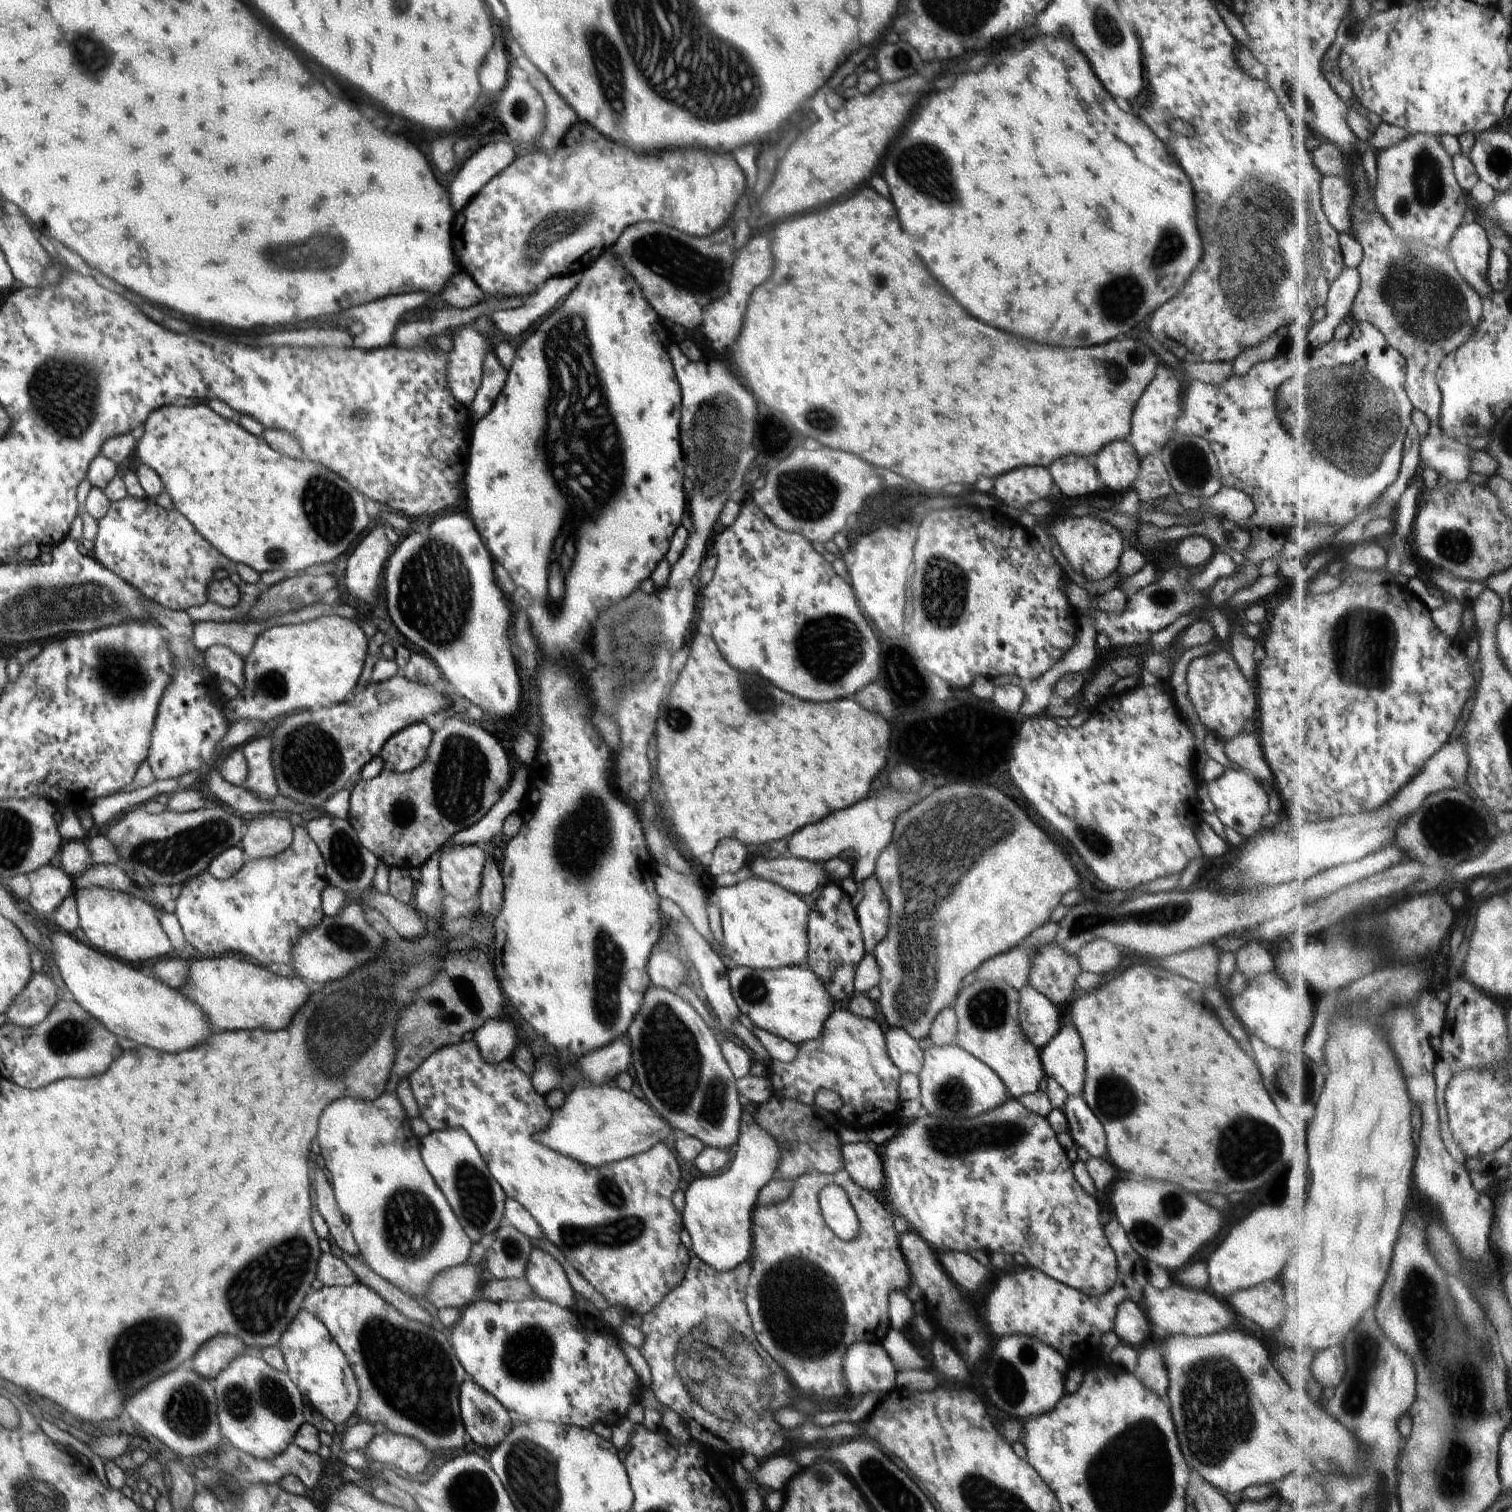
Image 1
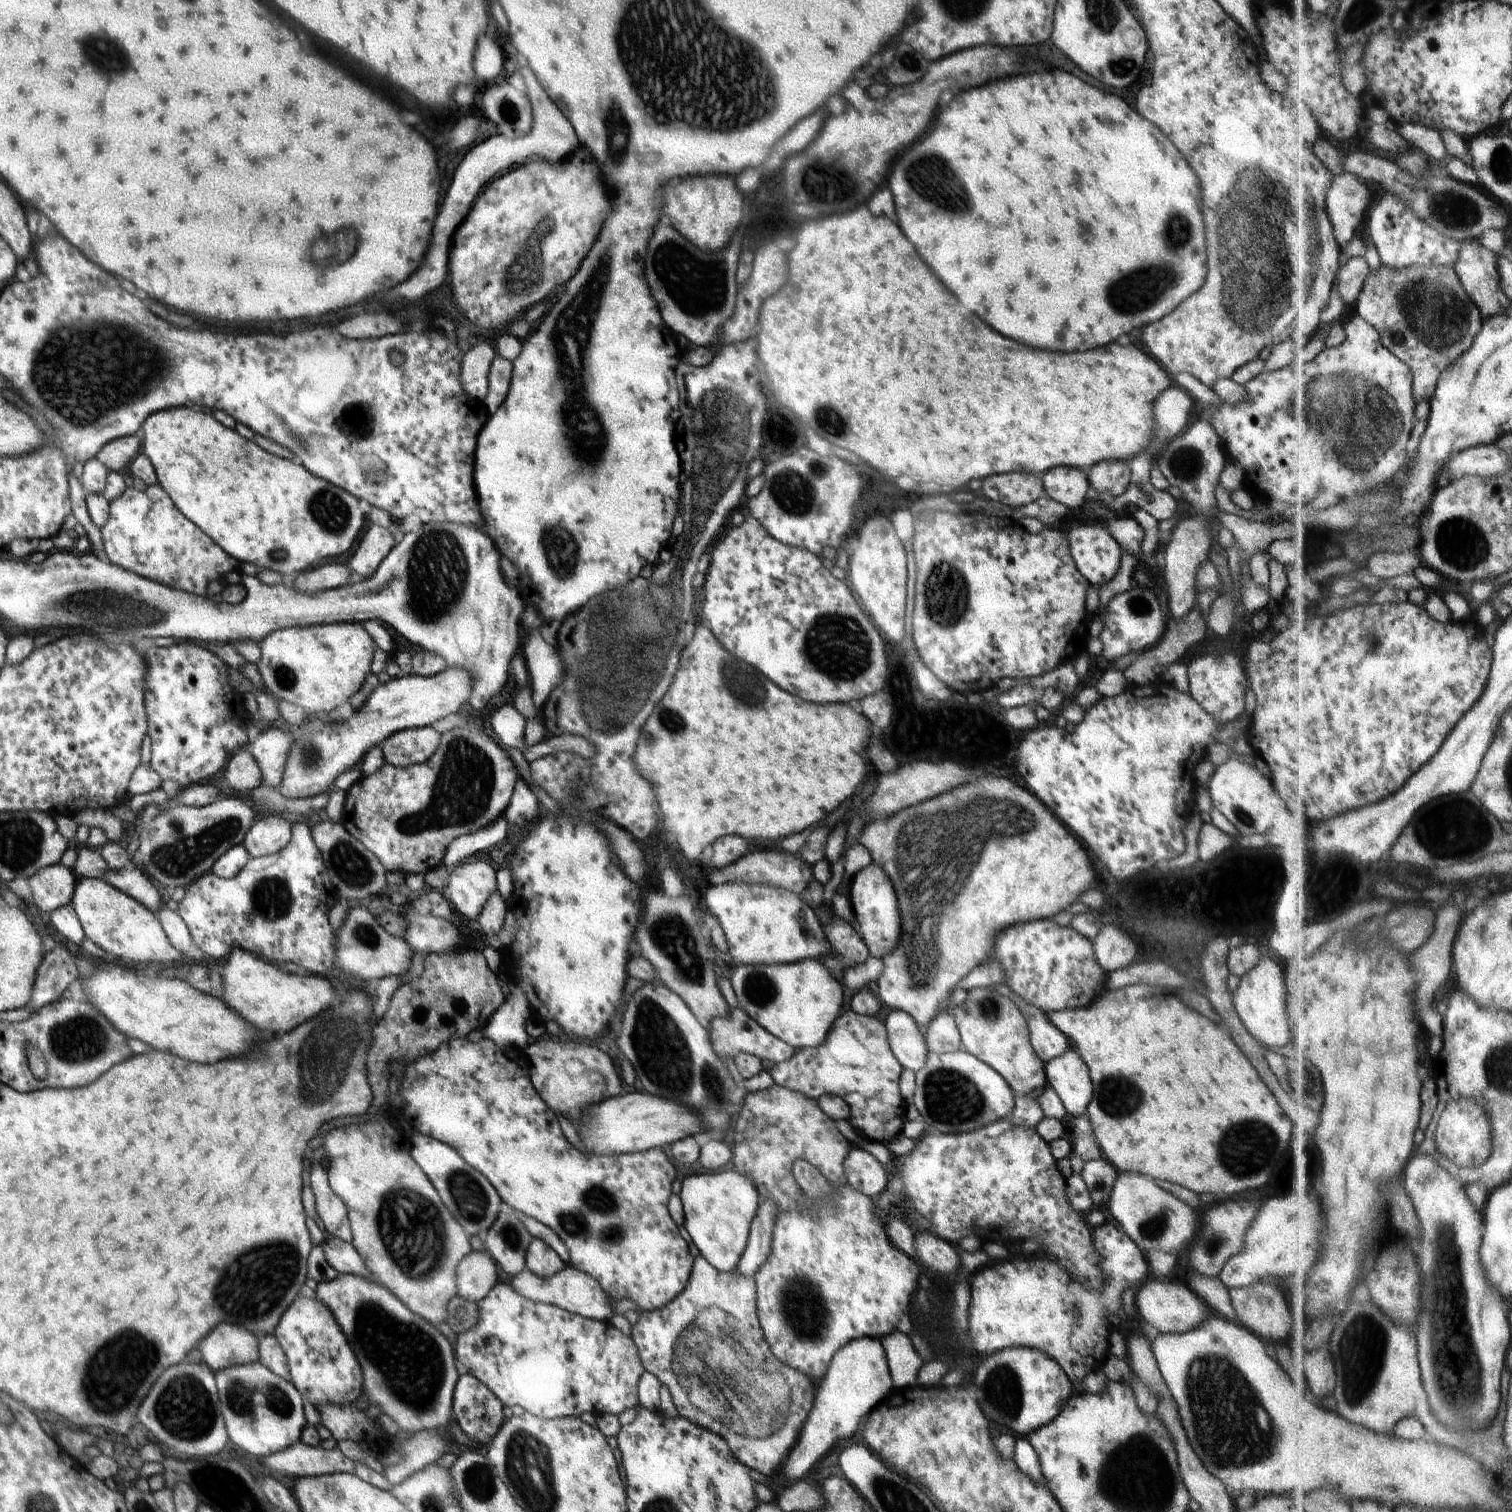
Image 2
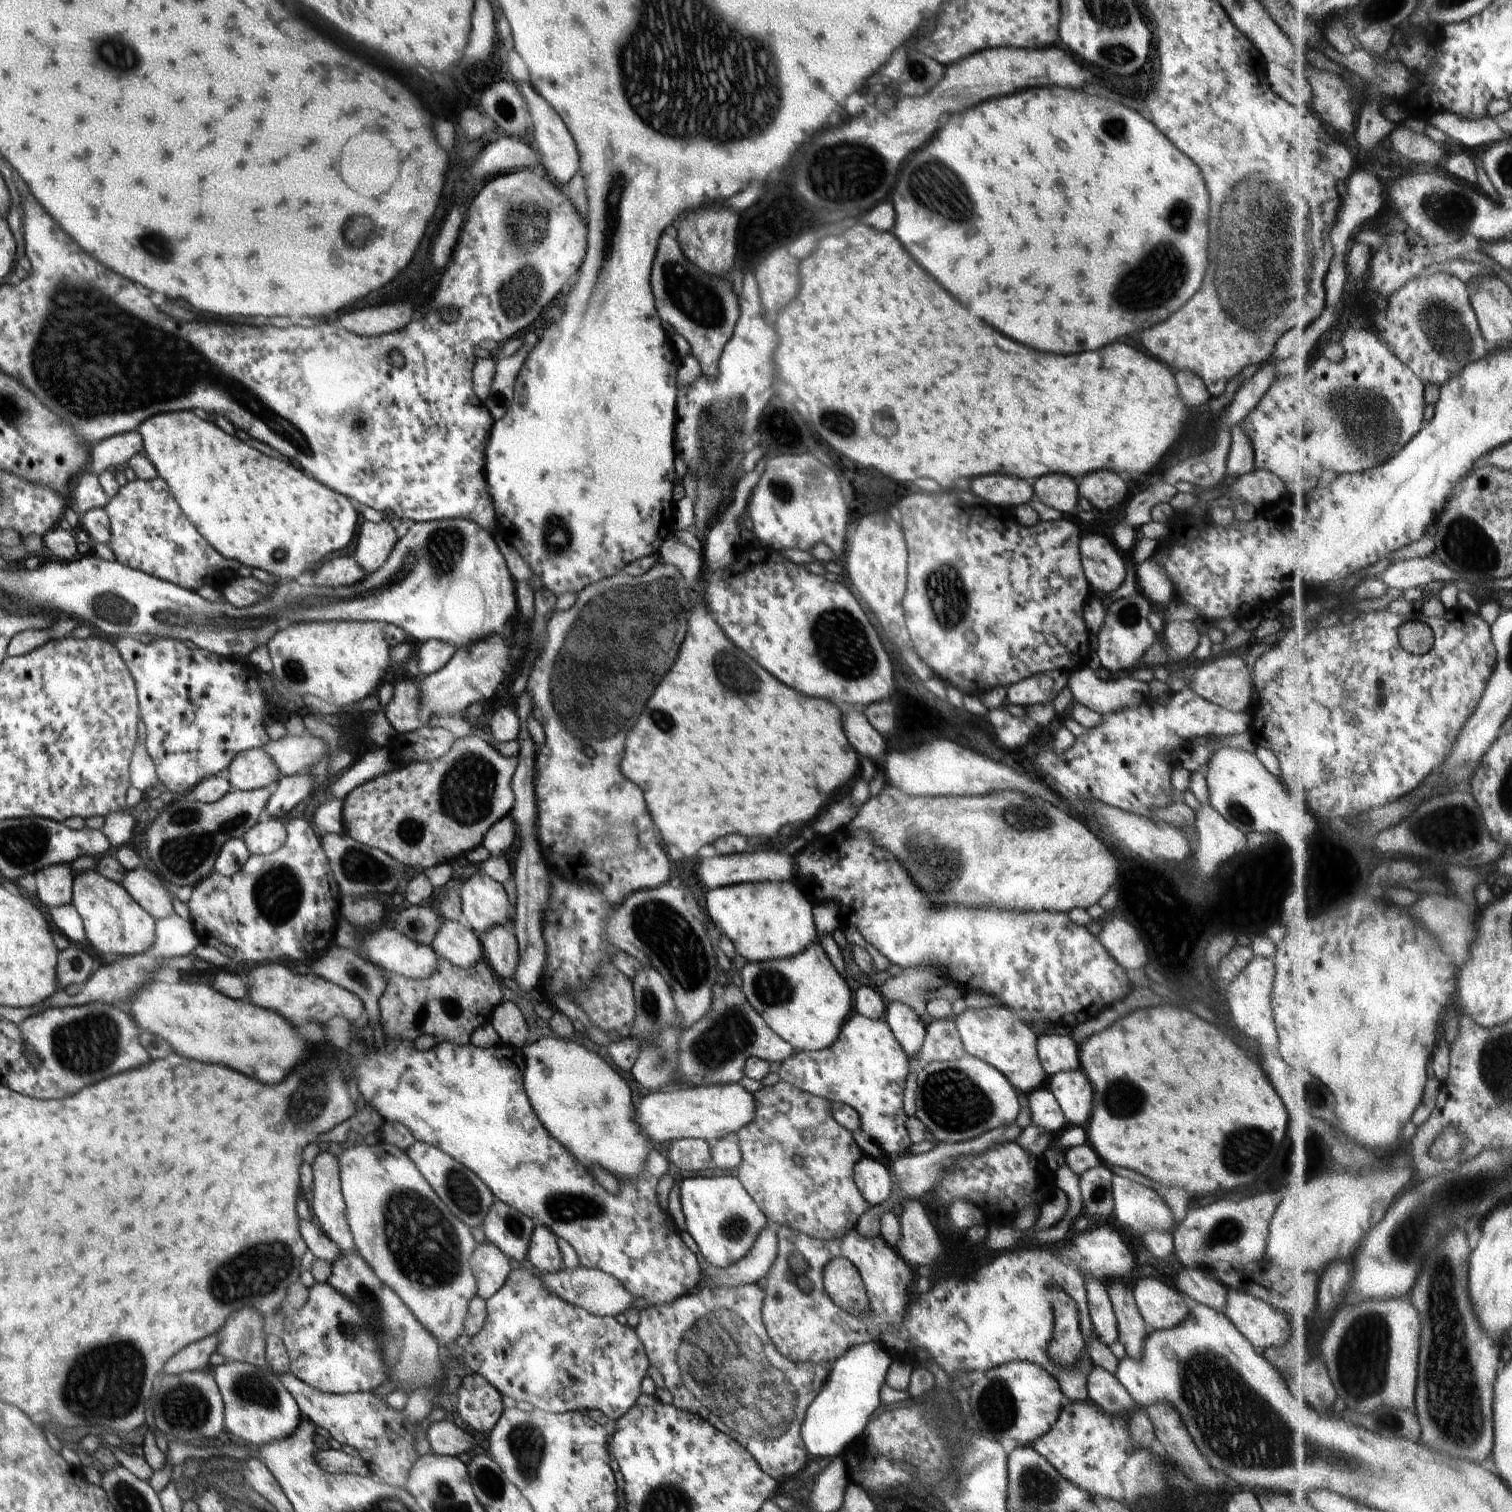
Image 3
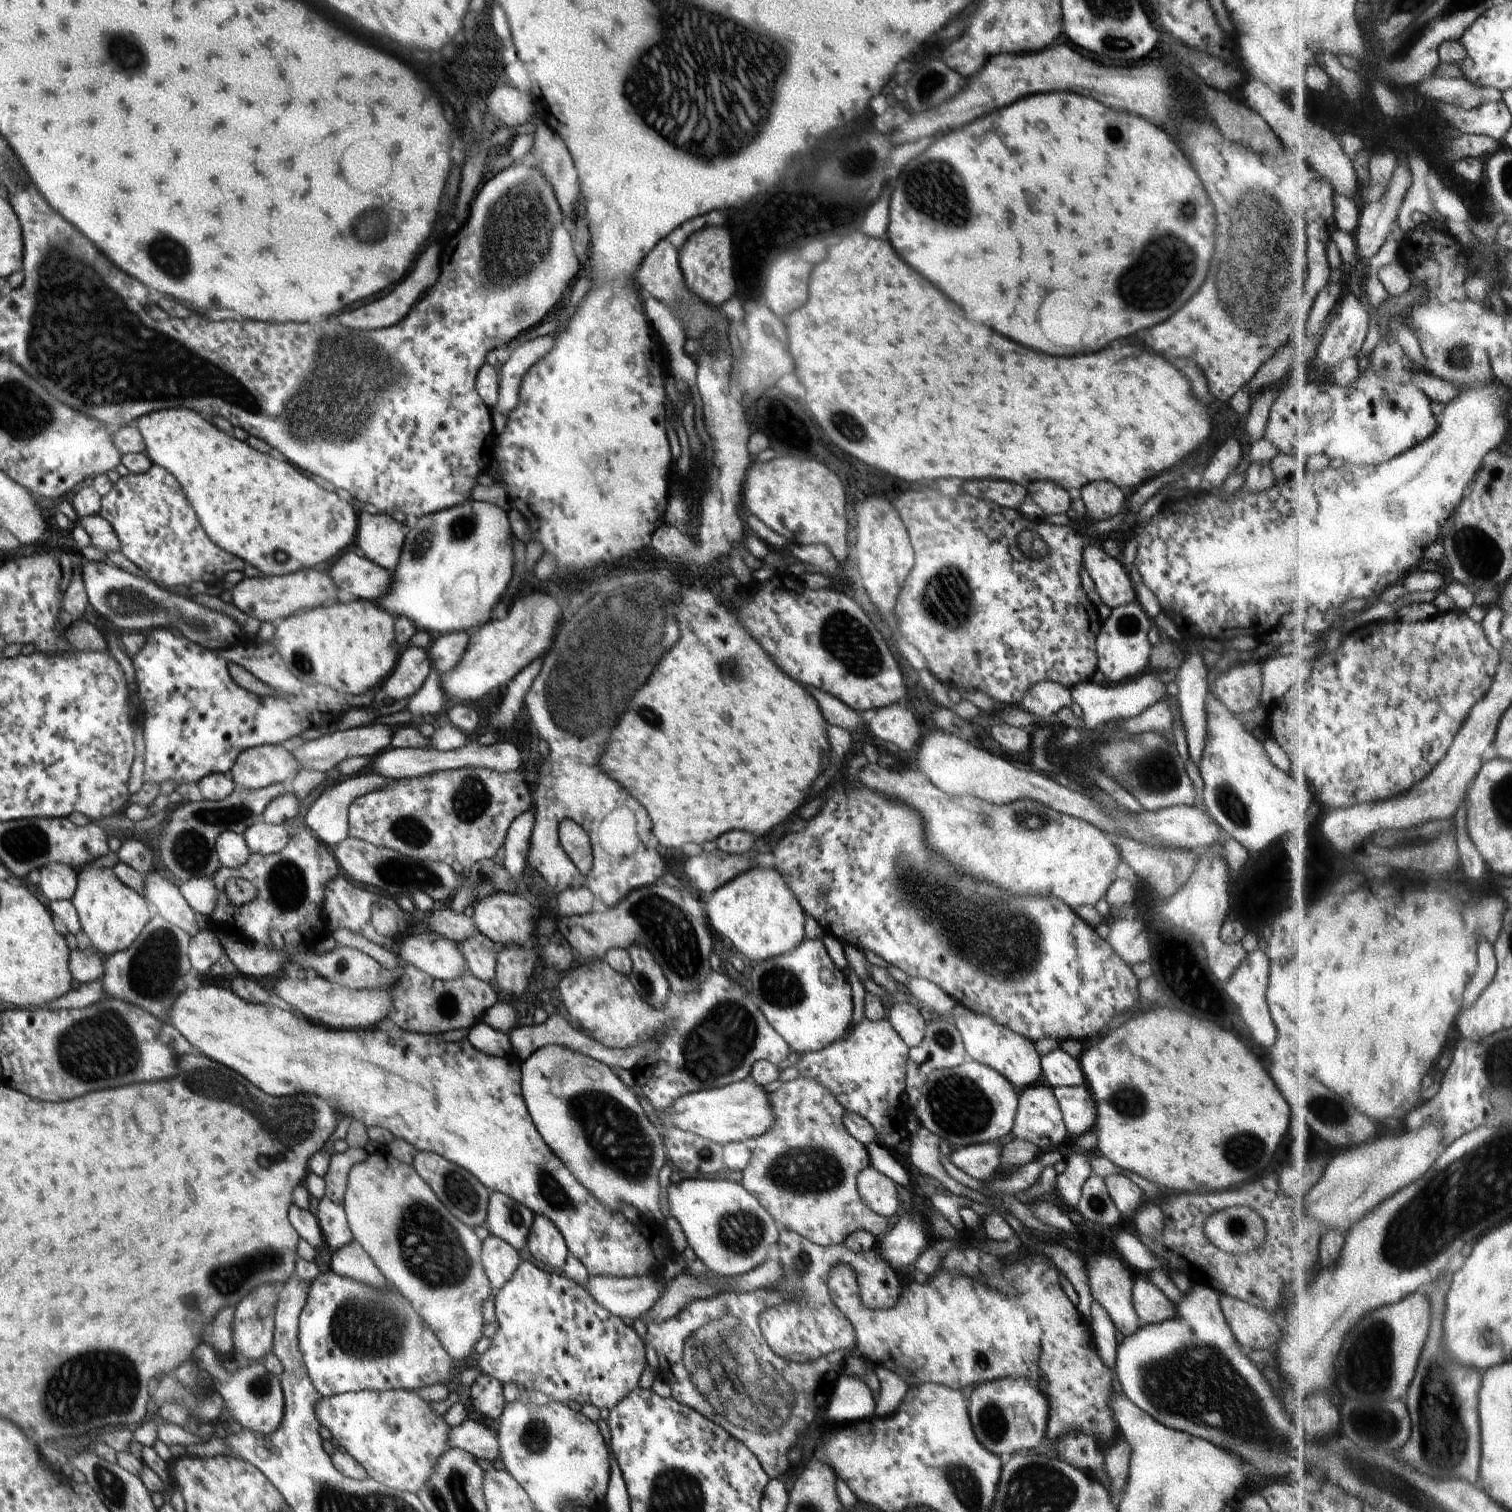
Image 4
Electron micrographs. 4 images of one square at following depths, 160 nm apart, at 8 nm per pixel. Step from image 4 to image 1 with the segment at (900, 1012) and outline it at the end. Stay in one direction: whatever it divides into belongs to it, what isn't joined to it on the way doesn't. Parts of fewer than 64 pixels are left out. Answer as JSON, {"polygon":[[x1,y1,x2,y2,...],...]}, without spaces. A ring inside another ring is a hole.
{"polygon":[[890,1027,885,1033,887,1053,901,1073,917,1075,923,1067,924,1055,920,1045,906,1030]]}

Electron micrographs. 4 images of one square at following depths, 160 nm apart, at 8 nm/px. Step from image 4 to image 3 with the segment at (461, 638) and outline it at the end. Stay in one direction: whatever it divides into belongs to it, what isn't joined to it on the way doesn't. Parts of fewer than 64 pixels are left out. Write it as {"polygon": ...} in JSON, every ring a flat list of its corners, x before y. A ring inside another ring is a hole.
{"polygon":[[430,640,418,644,414,658,420,672,430,675,444,668,452,659,454,652,454,646,440,640]]}

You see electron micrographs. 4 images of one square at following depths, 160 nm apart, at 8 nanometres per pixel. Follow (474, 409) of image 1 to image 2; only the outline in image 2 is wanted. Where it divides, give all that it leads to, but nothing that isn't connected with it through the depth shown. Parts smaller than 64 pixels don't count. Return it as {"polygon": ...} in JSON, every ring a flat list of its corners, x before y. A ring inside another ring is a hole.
{"polygon":[[498,355,493,359,488,376,489,390,486,398,482,400,484,409,489,415,494,415,507,398,512,372,513,365,510,361]]}

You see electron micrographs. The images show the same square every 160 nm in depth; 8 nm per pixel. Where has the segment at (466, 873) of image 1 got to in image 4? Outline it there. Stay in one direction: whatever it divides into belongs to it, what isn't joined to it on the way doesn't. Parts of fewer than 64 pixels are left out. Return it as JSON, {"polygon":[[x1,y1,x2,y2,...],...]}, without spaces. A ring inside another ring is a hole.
{"polygon":[[496,892,474,902,472,908,474,909,474,916,471,920,476,924,479,933,490,938,497,947,512,942,524,946,533,943,533,938,536,935,538,911,537,908,534,908,529,897,510,894,510,892]]}

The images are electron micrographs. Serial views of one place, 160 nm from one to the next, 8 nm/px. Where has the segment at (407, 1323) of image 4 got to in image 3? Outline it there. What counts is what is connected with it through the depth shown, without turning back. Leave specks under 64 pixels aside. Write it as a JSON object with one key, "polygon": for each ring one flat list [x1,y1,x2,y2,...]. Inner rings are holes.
{"polygon":[[314,1284,308,1300,299,1310,284,1316,282,1344,291,1362,291,1374,307,1386,324,1393,344,1395,371,1392,388,1378,380,1344,372,1340,365,1327,368,1318,352,1302,332,1290,332,1286]]}

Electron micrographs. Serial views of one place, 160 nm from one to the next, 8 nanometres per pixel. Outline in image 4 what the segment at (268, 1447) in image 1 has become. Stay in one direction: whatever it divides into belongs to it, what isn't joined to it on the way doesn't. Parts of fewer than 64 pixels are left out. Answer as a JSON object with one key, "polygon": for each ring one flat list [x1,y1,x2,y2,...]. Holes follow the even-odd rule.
{"polygon":[[204,1347,202,1350,204,1352,198,1352,197,1356,199,1368,212,1375,212,1388,218,1391,224,1399,225,1408,230,1416,243,1428,255,1433,269,1435,278,1429,283,1419,285,1407,285,1398,279,1377,268,1372,262,1363,246,1366,242,1362,241,1366,234,1372,228,1372,220,1364,219,1356,211,1348]]}

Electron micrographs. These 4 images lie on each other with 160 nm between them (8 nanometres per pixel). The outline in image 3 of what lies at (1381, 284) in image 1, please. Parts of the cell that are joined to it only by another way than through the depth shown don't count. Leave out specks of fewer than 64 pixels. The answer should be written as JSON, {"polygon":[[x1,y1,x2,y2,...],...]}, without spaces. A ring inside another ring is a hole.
{"polygon":[[1446,271,1438,272,1424,280,1408,282,1391,299,1389,309,1379,312,1373,328,1394,352,1416,374,1420,375,1425,384,1446,385,1452,377,1459,375,1468,365,1486,358,1494,346,1485,336,1480,324,1480,315,1471,299,1468,282,1462,282,1458,276]]}

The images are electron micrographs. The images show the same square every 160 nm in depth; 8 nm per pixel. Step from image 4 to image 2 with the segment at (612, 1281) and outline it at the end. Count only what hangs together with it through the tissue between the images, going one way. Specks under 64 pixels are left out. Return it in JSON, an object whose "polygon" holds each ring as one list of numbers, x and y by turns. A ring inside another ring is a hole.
{"polygon":[[571,1265,547,1278,538,1277,526,1267,522,1273,512,1278,509,1285,522,1297,538,1303,553,1305,585,1318,610,1322,614,1314,609,1302,609,1295,602,1289,602,1286,595,1279,592,1279,592,1276,573,1268]]}

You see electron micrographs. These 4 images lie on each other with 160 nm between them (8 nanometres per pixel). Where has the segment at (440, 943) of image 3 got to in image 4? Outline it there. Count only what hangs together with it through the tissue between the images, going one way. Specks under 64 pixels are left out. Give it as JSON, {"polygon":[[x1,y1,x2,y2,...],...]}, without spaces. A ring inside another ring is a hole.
{"polygon":[[479,933,456,942,456,944,464,956,467,970,474,977,484,982,493,982,496,976,496,955,498,951,498,947,493,941]]}

